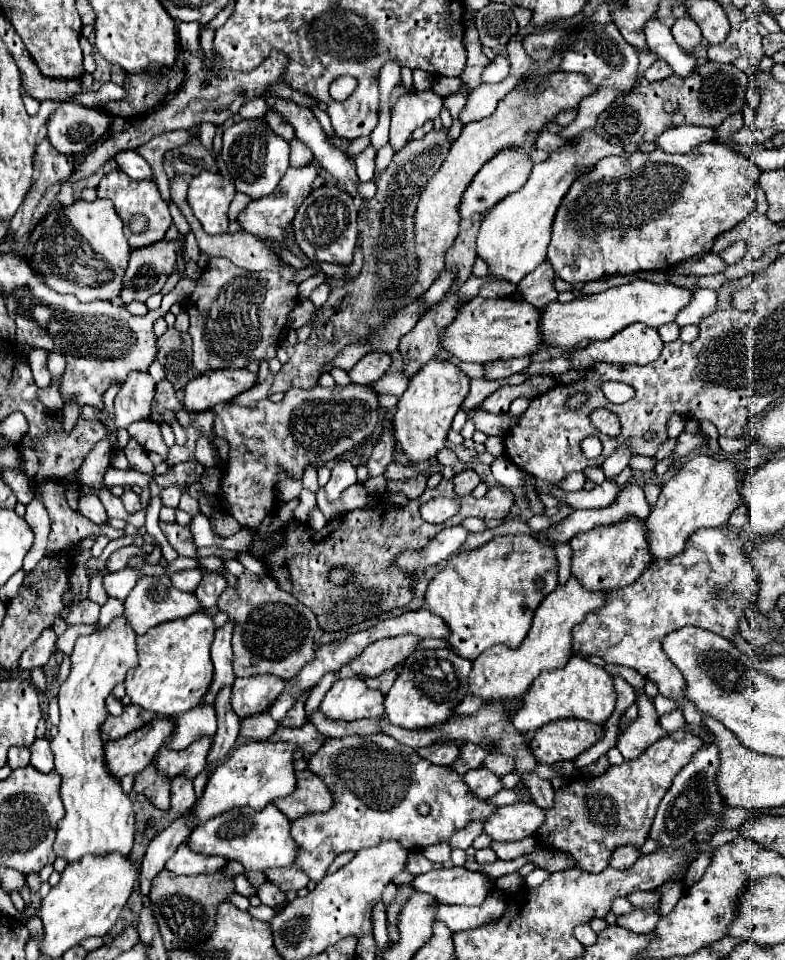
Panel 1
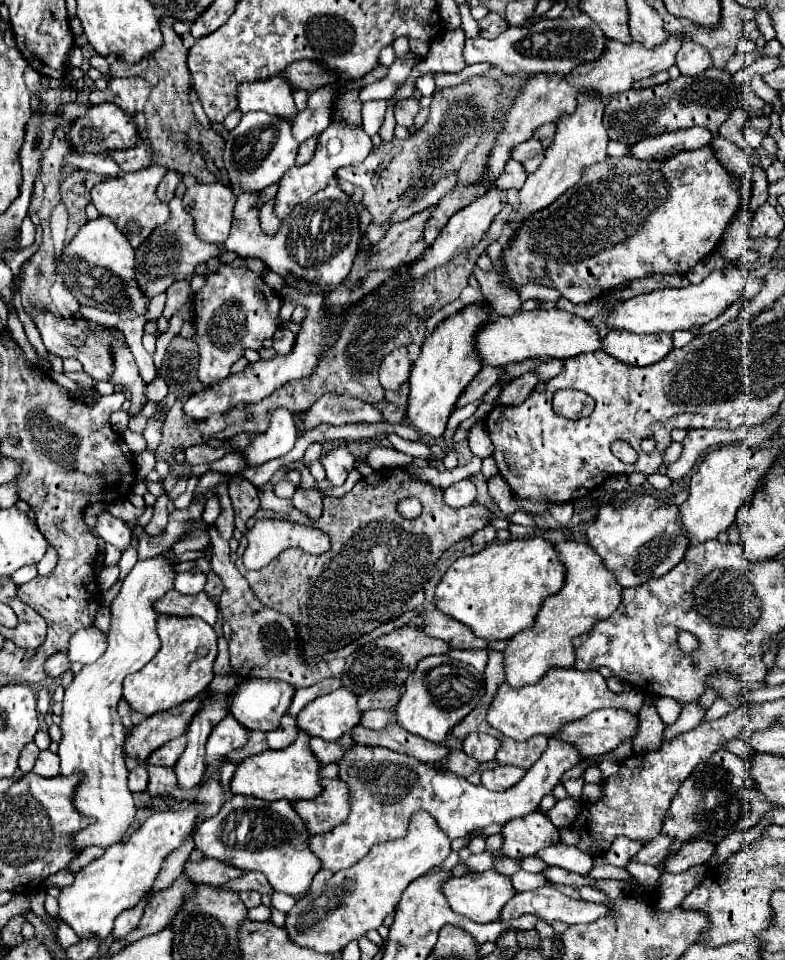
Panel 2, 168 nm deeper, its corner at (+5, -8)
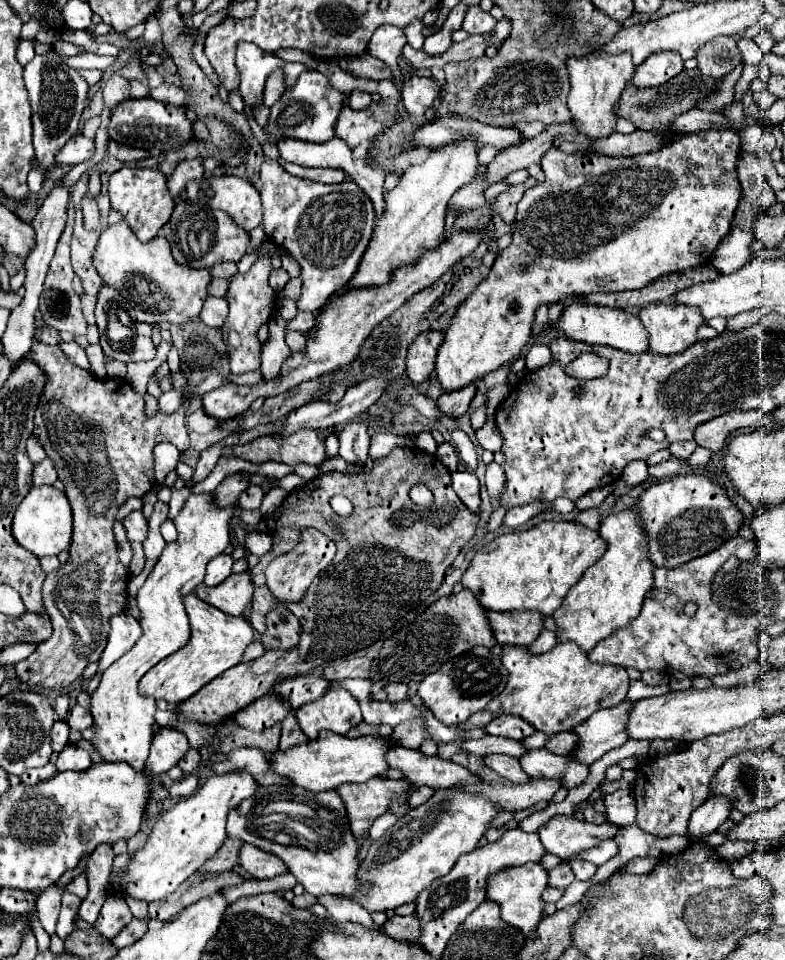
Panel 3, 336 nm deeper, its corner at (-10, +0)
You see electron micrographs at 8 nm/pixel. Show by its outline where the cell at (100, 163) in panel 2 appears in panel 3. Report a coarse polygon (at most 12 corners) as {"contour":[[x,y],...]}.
{"contour":[[76,135],[60,151],[56,163],[76,165],[94,155],[94,141]]}

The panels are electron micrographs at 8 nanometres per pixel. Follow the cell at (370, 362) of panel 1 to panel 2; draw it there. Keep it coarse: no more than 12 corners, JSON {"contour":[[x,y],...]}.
{"contour":[[399,347],[381,361],[383,389],[397,391],[409,379],[407,349]]}

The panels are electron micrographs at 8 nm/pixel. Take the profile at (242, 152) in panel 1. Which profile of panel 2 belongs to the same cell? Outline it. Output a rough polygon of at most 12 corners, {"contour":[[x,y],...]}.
{"contour":[[245,113],[225,139],[233,195],[295,165],[291,123]]}

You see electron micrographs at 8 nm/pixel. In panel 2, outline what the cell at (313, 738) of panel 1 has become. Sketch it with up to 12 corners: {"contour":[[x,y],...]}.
{"contour":[[349,733],[337,741],[311,739],[319,765],[335,763],[353,747]]}

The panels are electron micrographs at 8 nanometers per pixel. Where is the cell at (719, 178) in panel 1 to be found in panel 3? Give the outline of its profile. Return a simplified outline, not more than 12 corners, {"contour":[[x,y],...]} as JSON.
{"contour":[[734,129],[542,157],[512,243],[438,349],[446,391],[514,361],[540,305],[712,259]]}

